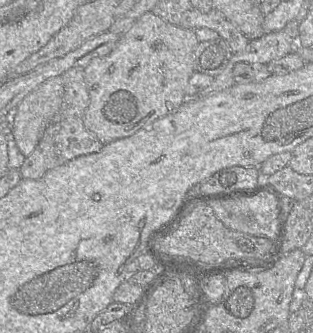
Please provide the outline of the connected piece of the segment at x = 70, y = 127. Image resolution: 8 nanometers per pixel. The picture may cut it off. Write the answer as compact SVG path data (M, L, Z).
M71 68L62 75L65 93L59 111L45 129L42 138L19 168L22 179L39 179L47 171L61 166L70 160L102 149L104 144L84 125L84 114L89 104L89 93L84 69Z

